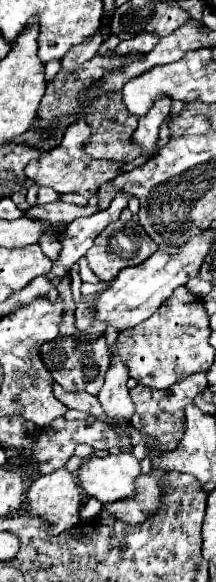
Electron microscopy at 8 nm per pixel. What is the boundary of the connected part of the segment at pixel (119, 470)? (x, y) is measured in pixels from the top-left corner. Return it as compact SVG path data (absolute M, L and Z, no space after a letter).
M132 453L90 457L76 475L84 493L106 505L132 497L140 461Z

